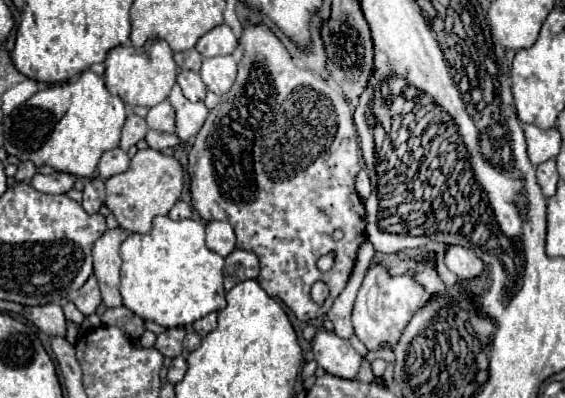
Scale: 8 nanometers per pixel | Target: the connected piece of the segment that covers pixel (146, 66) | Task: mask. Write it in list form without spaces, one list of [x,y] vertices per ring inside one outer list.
[[[148,40],[142,48],[132,48],[132,46],[116,46],[108,52],[106,56],[106,72],[104,72],[104,82],[106,88],[114,94],[120,96],[126,104],[130,106],[146,106],[152,108],[160,104],[162,100],[168,98],[174,78],[176,78],[176,62],[172,58],[172,50],[164,40]]]

